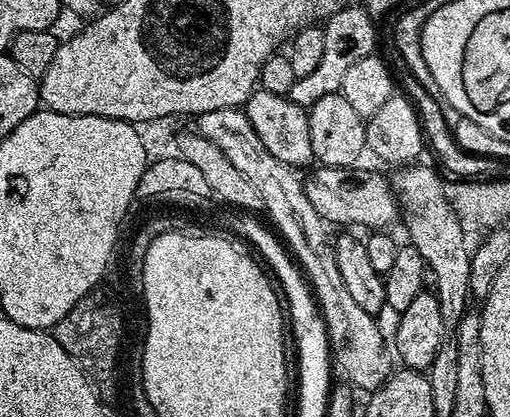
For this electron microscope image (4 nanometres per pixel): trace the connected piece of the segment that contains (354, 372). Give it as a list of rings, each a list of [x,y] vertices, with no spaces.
[[[240,108],[207,111],[200,114],[196,121],[196,132],[211,139],[211,143],[215,143],[215,147],[219,147],[219,151],[223,151],[227,159],[231,159],[231,164],[243,171],[243,175],[247,175],[247,180],[255,187],[255,191],[259,191],[259,199],[263,199],[265,204],[264,212],[269,213],[268,220],[283,238],[289,253],[295,258],[311,286],[329,333],[332,360],[338,370],[341,368],[345,372],[344,380],[358,390],[372,391],[380,387],[395,372],[394,354],[390,346],[389,349],[385,346],[385,337],[377,326],[378,318],[363,311],[363,307],[359,307],[359,303],[351,299],[351,291],[347,291],[347,283],[343,283],[339,275],[331,226],[319,215],[319,211],[315,211],[315,207],[311,207],[311,199],[307,199],[305,194],[302,174],[296,168],[275,159],[267,151],[248,121],[248,115]]]

